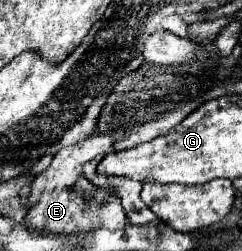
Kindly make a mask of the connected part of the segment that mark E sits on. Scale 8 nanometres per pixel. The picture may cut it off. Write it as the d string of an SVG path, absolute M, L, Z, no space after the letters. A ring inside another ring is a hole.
M129 131L123 133L107 133L107 135L91 135L87 137L87 141L79 141L71 147L61 149L49 169L43 173L45 177L45 185L41 189L41 193L21 193L23 203L29 207L23 225L35 233L61 233L61 235L83 235L89 233L93 229L109 229L109 231L117 231L123 229L127 225L127 215L121 207L121 199L109 191L109 189L99 189L97 197L91 199L91 203L83 203L83 197L73 197L73 193L69 193L69 187L79 179L79 175L83 173L83 165L87 161L91 161L95 155L99 153L107 153L113 149L113 143L121 137L127 137Z

